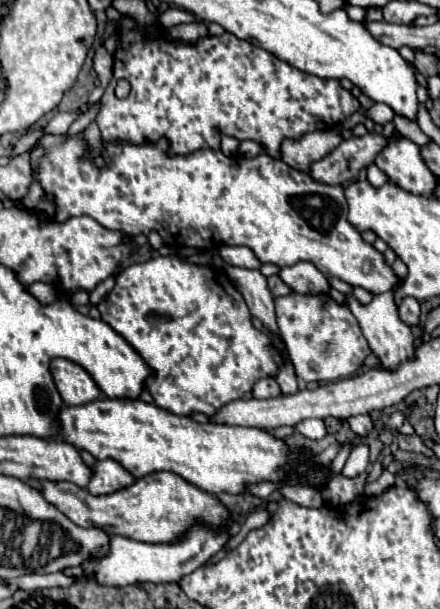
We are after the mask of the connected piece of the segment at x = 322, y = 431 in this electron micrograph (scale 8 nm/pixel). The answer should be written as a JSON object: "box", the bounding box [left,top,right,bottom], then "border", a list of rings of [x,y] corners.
{"box":[296,419,328,439],"border":[[[304,419],[296,425],[296,431],[308,439],[324,439],[324,435],[328,433],[322,419]]]}

